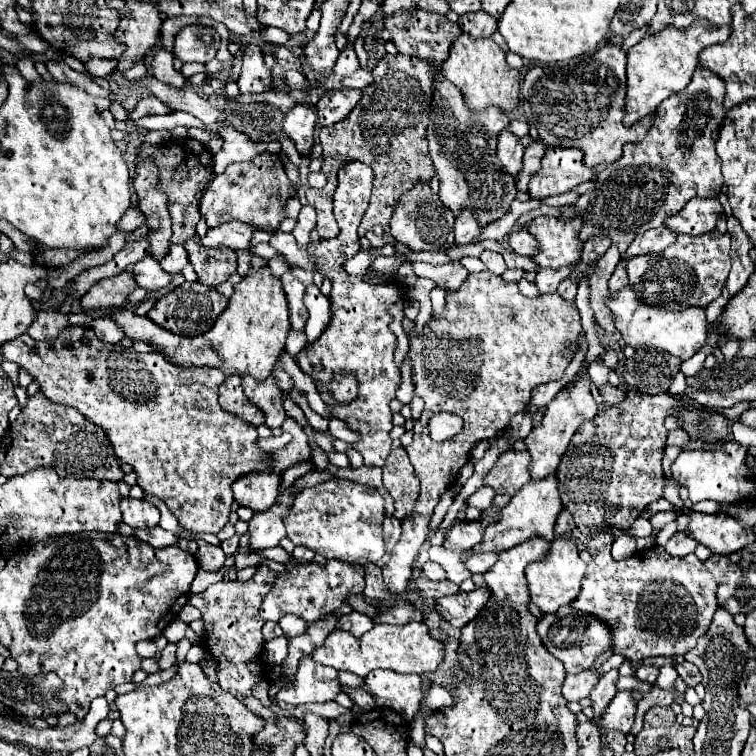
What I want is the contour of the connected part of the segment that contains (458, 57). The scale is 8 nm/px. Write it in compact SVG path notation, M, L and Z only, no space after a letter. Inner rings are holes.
M463 33L451 47L449 59L441 65L441 75L463 93L467 109L473 113L483 113L485 107L491 105L499 107L503 113L511 113L519 105L519 71L507 65L505 53L493 39L471 41L471 37Z

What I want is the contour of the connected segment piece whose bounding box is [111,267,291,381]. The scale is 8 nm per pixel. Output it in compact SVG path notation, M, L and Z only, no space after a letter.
M263 267L261 271L253 271L249 273L249 277L241 279L239 285L235 285L235 293L233 297L229 299L229 305L227 309L217 317L215 325L203 333L203 335L197 335L197 337L183 337L183 335L175 335L159 325L155 325L149 317L141 317L137 313L133 313L131 309L113 309L111 311L111 319L123 327L125 335L131 337L133 341L145 341L149 343L155 351L159 351L161 355L167 357L167 361L171 361L173 365L179 365L179 367L217 367L221 369L225 375L251 375L255 377L257 381L263 381L271 375L281 351L285 349L285 339L287 339L287 333L291 329L291 323L289 323L289 309L287 309L287 301L283 297L283 287L281 287L281 281L279 279L273 279L271 273L269 273L269 267Z

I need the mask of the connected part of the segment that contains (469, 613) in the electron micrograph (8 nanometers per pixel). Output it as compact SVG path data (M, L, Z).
M487 587L475 589L471 593L463 593L461 591L457 595L437 599L435 611L445 621L449 621L453 627L461 629L463 625L467 625L469 621L473 621L479 615L479 611L485 607L485 603L487 603L489 597L491 597L491 593L489 593Z

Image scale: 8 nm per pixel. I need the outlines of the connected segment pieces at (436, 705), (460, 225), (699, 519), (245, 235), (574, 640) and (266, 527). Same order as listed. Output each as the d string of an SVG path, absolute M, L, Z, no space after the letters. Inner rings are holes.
M433 684L429 692L423 696L420 702L420 708L413 721L417 718L423 717L428 711L434 711L435 709L440 709L441 707L449 707L453 704L453 698L449 696L448 691L438 684Z
M463 211L459 215L459 219L455 219L455 243L457 245L467 245L473 243L475 237L479 237L483 231L483 227L475 221L473 213Z
M669 479L663 491L663 497L680 509L683 514L689 515L687 526L689 537L705 545L713 553L729 555L755 541L755 533L751 529L743 529L731 515L725 515L725 513L707 515L707 513L697 513L685 507L679 497L679 487Z
M231 223L231 225L219 225L219 229L209 229L207 237L203 237L199 243L209 249L217 247L229 247L233 251L249 249L253 229L247 229L247 225Z
M563 607L559 609L559 613L543 615L537 623L537 635L545 645L545 649L563 663L567 673L581 673L589 669L593 661L603 651L609 649L609 643L611 643L609 629L605 629L605 625L597 617L591 617L587 613L577 613L571 607Z
M289 487L279 505L267 509L267 513L255 513L249 521L249 551L263 551L277 547L279 541L285 537L283 517L287 515L289 503L299 495L295 487Z

